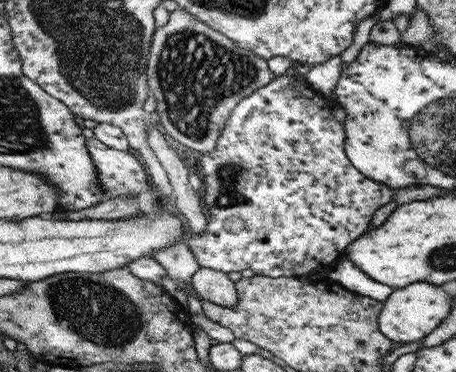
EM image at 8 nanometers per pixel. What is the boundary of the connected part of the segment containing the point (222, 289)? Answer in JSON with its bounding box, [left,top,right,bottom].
[190,267,237,307]

